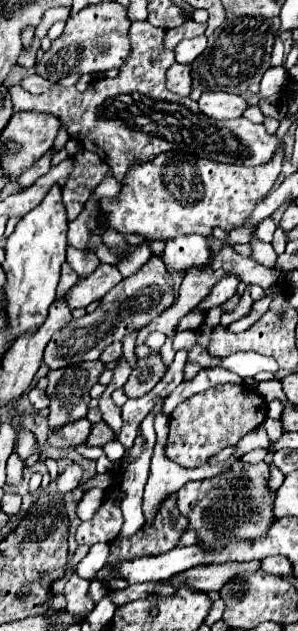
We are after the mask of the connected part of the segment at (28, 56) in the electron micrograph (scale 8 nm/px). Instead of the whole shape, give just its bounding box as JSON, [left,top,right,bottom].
[16,39,40,69]

